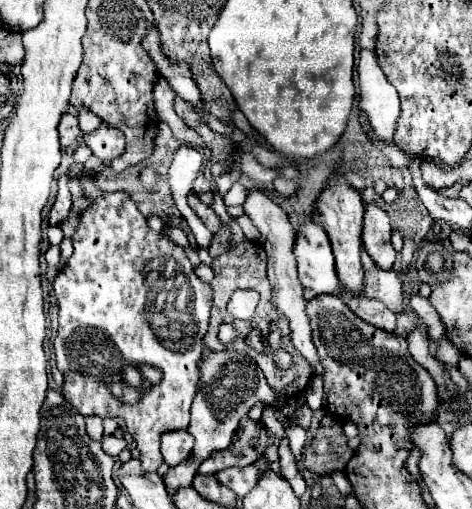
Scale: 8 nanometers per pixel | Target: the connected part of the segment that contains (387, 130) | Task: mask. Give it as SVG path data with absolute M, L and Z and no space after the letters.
M372 50L360 52L358 62L360 108L368 114L370 126L378 140L386 146L396 146L394 126L400 114L400 98L396 88L386 80Z

